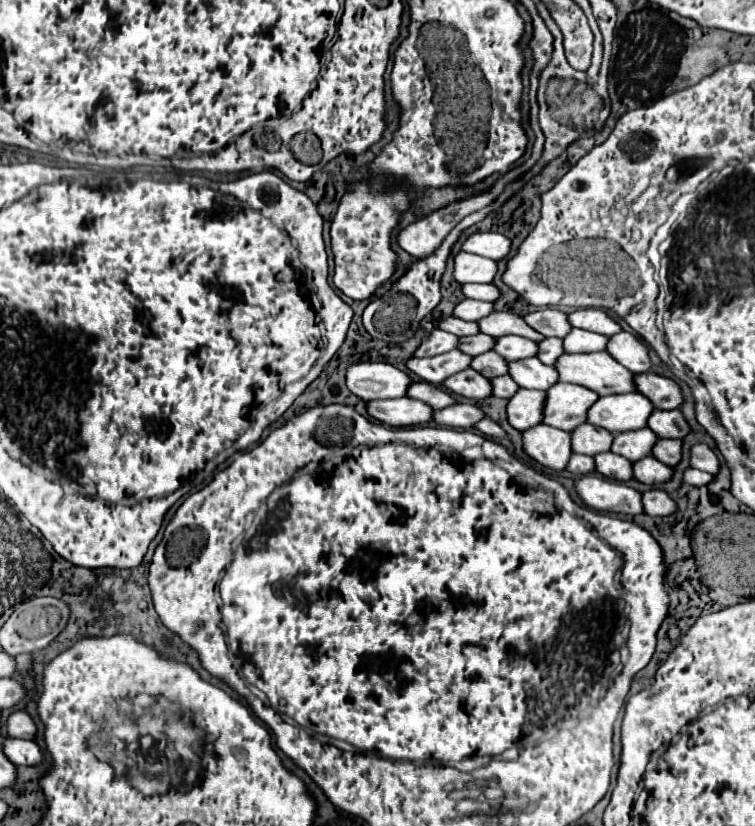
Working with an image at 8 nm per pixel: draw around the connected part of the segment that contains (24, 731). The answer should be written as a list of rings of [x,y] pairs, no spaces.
[[[13,712],[7,718],[7,734],[13,738],[25,738],[25,740],[33,740],[35,736],[35,722],[31,720],[31,716],[27,712]]]

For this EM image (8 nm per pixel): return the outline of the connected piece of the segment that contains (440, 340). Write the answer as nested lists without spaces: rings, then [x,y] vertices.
[[[431,330],[429,338],[423,340],[417,350],[413,352],[415,358],[423,358],[423,356],[437,356],[443,352],[449,352],[457,346],[457,336],[443,332],[443,330]]]

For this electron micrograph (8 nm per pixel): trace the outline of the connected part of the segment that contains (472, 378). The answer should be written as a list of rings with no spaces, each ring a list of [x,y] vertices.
[[[471,368],[449,376],[447,380],[443,380],[443,386],[453,394],[459,394],[465,398],[475,398],[475,400],[487,398],[491,394],[489,380]]]

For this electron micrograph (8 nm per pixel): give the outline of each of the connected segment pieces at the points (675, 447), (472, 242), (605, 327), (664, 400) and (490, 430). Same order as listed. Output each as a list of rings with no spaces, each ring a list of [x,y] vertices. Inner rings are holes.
[[[657,440],[651,456],[673,468],[681,460],[681,440]]]
[[[475,232],[461,244],[461,250],[463,252],[471,252],[471,254],[501,252],[501,254],[479,254],[479,256],[489,256],[491,260],[501,260],[501,258],[507,258],[509,246],[511,246],[511,242],[503,234],[497,234],[497,232]]]
[[[585,308],[585,310],[569,312],[569,324],[573,324],[573,328],[597,332],[603,336],[613,336],[621,330],[621,326],[613,318],[609,318],[607,312],[599,308]]]
[[[643,372],[643,374],[635,374],[635,382],[637,382],[637,392],[647,396],[653,408],[675,410],[683,402],[681,388],[669,378],[663,378],[653,372]]]
[[[489,418],[479,420],[479,422],[475,424],[475,428],[477,428],[479,432],[487,434],[487,436],[505,436],[505,430],[503,430],[497,422],[493,422],[493,420],[489,420]]]

